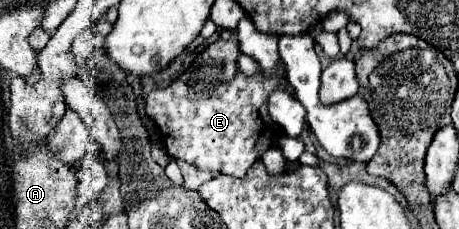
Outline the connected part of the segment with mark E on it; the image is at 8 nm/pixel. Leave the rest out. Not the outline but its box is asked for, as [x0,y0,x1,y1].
[147,32,293,178]

